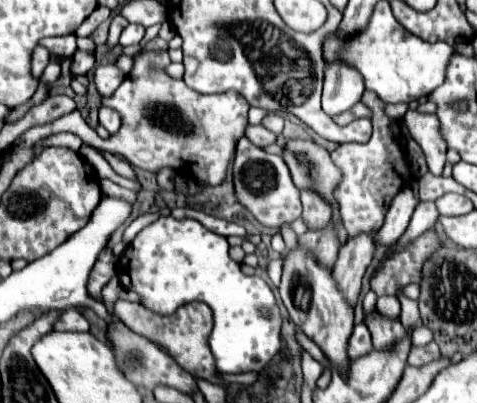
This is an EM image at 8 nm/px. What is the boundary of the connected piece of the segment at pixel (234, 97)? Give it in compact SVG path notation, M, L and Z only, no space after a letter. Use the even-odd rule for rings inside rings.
M142 50L134 56L134 66L116 92L112 96L100 96L102 106L110 106L120 114L122 126L108 140L92 146L102 152L120 154L132 166L148 172L174 168L178 174L208 188L220 186L234 160L236 142L248 126L246 114L250 104L238 92L208 96L194 92L184 80L166 74L164 68L168 64L168 50ZM150 64L158 70L148 72Z

